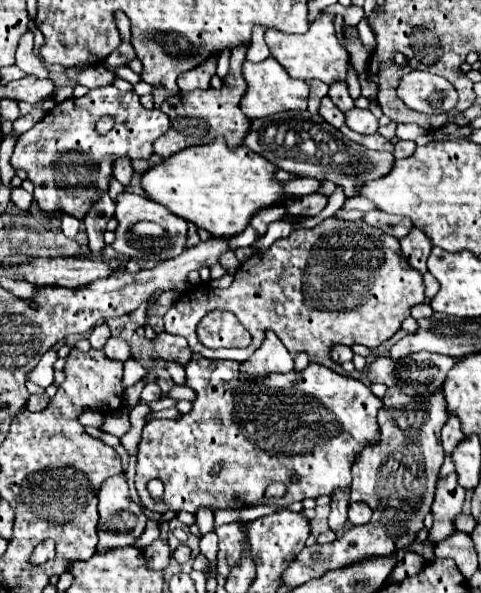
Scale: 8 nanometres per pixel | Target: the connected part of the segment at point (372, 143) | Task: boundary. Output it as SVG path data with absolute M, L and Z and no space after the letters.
M347 125L341 127L341 131L355 143L367 147L367 149L379 149L379 151L393 151L393 143L387 141L385 137L381 137L379 133L375 135L355 135L355 131L351 131Z

